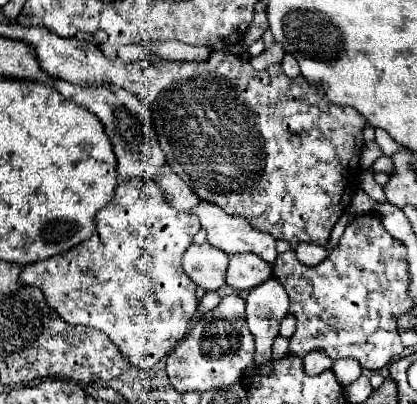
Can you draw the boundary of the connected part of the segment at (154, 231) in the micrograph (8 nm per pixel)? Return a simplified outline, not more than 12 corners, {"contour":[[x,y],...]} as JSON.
{"contour":[[130,179],[96,235],[22,267],[66,323],[152,369],[198,309],[194,213]]}

